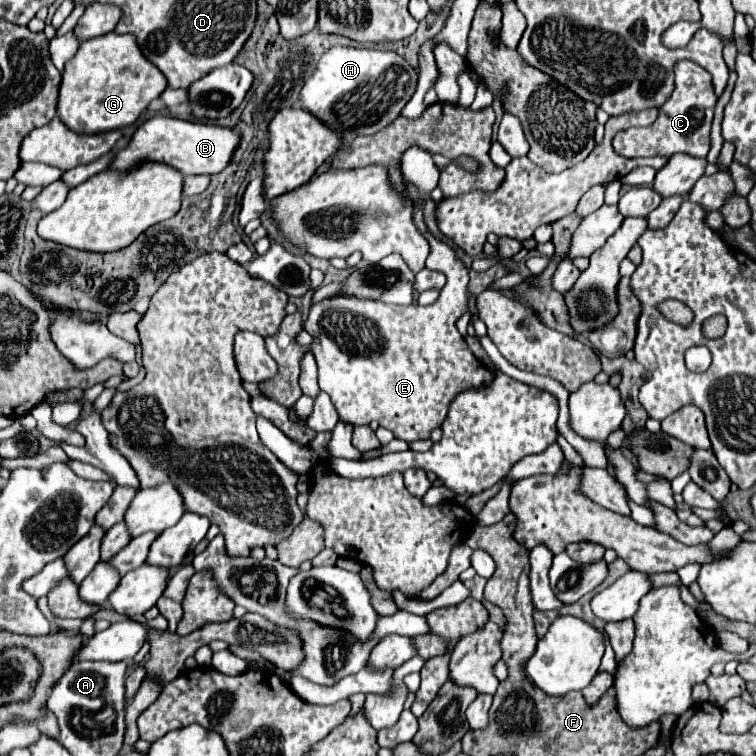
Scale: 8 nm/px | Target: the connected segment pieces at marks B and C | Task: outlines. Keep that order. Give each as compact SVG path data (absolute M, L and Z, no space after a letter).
M155 115L155 117L147 119L133 133L131 141L125 147L115 151L115 157L109 163L109 169L127 171L141 163L153 161L153 163L171 165L173 169L181 171L181 175L211 175L211 173L219 173L225 169L237 143L239 143L239 133L235 133L233 129Z
M679 61L675 65L675 91L665 101L665 105L661 105L659 119L651 127L625 129L617 133L613 139L613 149L623 157L653 157L653 155L671 157L673 153L689 153L693 157L705 157L711 149L709 133L715 103L717 95L713 93L709 73L695 63Z

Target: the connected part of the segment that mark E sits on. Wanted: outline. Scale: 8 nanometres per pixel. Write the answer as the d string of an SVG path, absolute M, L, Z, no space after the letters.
M417 146L408 149L403 155L403 175L419 191L419 199L413 201L413 221L431 245L427 267L441 271L447 277L447 283L441 289L439 299L425 307L423 305L405 307L405 305L387 305L381 301L367 301L367 299L329 297L323 299L321 303L311 305L309 317L305 321L305 331L313 337L311 353L315 355L319 365L319 387L321 391L329 393L339 417L351 425L369 425L371 421L377 421L381 427L393 431L397 439L403 439L407 443L417 439L427 439L431 431L443 423L449 403L457 393L493 381L493 373L481 365L481 361L473 355L463 335L455 327L459 315L467 311L469 269L457 257L457 249L447 241L435 237L423 219L425 195L429 195L437 187L440 175L432 156L427 154L429 153Z

